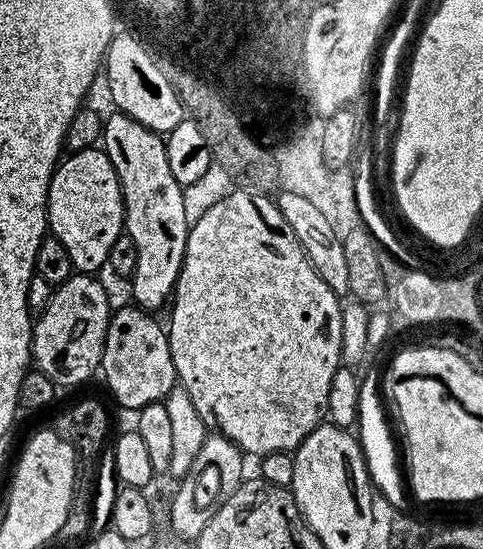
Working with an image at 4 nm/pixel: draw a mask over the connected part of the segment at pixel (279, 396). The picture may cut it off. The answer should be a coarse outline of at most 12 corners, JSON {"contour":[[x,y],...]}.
{"contour":[[278,205],[196,217],[165,329],[244,455],[293,452],[339,371],[340,295]]}

